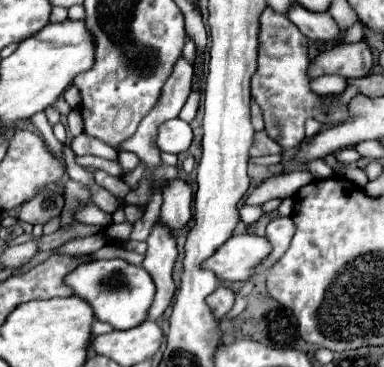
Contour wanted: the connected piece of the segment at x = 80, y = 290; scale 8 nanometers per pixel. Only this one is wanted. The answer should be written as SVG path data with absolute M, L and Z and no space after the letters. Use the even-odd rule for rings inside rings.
M114 258L114 260L94 260L80 264L76 270L72 270L66 276L66 286L72 288L74 296L86 300L92 310L96 320L108 322L114 330L128 330L138 326L152 304L154 298L154 282L150 274L142 266L128 264L126 260ZM112 286L118 286L112 290Z

